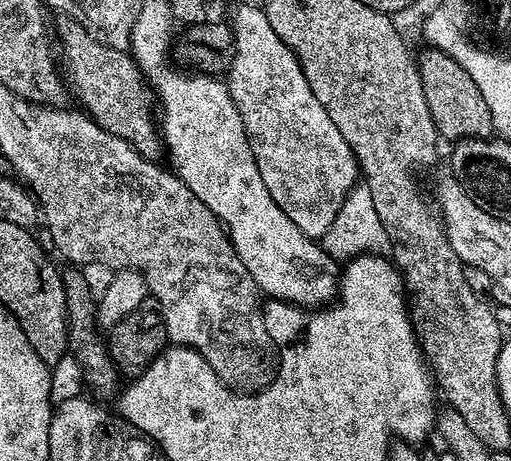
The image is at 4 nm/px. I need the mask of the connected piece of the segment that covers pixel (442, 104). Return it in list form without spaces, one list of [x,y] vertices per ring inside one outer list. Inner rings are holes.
[[[429,47],[425,54],[420,54],[417,70],[423,83],[423,95],[427,95],[427,111],[431,111],[431,119],[435,123],[438,134],[453,143],[461,143],[464,137],[485,137],[494,132],[491,111],[487,107],[487,99],[483,99],[483,91],[443,51]]]

